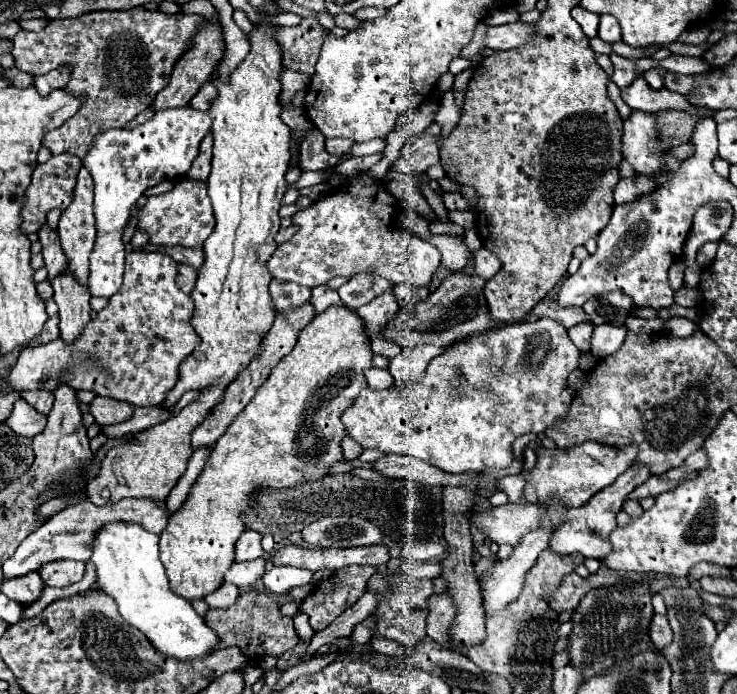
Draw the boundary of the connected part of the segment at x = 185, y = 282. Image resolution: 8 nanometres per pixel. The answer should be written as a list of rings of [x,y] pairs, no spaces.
[[[185,263],[177,265],[177,279],[175,279],[175,283],[177,283],[177,287],[179,287],[183,293],[191,295],[193,287],[195,287],[195,281],[197,281],[197,271],[195,271],[195,267],[187,267]]]

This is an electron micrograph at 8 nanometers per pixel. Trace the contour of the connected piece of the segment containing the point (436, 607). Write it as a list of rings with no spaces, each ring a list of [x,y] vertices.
[[[433,595],[429,598],[429,607],[431,613],[427,617],[426,633],[437,643],[441,643],[443,647],[449,647],[449,625],[455,617],[455,607],[449,595]]]

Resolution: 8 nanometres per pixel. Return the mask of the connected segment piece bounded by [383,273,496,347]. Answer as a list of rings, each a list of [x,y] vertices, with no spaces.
[[[455,273],[447,277],[425,301],[417,303],[409,313],[399,311],[397,317],[385,327],[383,335],[401,347],[415,347],[421,343],[433,343],[437,347],[447,347],[455,339],[471,335],[473,331],[485,331],[496,322],[489,317],[489,307],[483,297],[485,279],[479,275]]]

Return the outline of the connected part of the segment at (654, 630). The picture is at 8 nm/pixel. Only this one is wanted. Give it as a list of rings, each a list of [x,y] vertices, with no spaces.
[[[655,615],[653,617],[651,627],[649,627],[649,637],[659,651],[671,643],[673,633],[671,633],[671,627],[669,627],[669,621],[667,621],[665,615]]]

